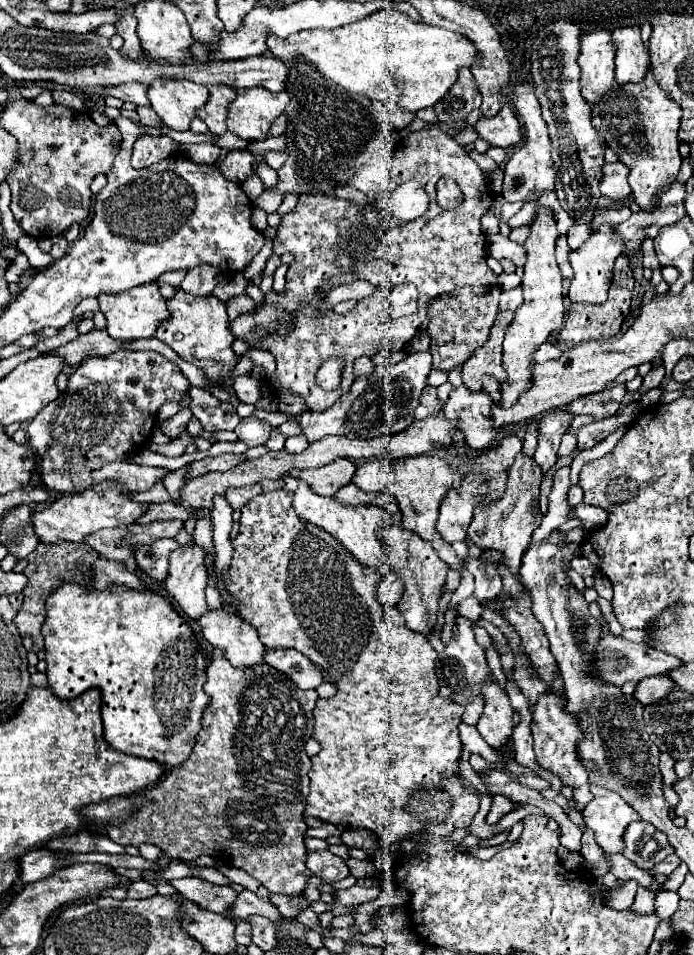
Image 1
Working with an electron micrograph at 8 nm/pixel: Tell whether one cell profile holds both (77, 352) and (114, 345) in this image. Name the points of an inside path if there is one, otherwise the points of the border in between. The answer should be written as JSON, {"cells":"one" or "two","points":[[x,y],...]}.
{"cells":"one","points":[[95,346]]}

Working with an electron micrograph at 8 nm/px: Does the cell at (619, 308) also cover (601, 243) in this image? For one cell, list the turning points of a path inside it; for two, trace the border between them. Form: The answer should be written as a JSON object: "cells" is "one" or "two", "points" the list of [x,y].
{"cells":"two","points":[[568,302],[594,305],[604,304],[608,300],[608,291],[613,279],[615,262],[619,259],[619,256],[622,255]]}

